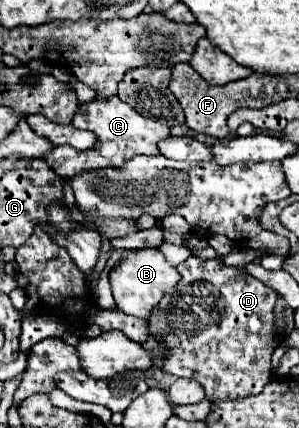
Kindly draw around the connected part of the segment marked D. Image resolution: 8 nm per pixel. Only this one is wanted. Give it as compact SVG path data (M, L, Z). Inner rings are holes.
M189 257L177 267L177 271L181 273L181 281L175 285L175 291L171 291L171 297L167 295L149 319L151 335L161 339L169 349L163 369L175 377L201 383L209 401L243 399L263 391L263 387L271 381L271 353L283 343L283 335L277 335L273 327L277 293L259 279L251 277L245 269L225 267L217 259Z

